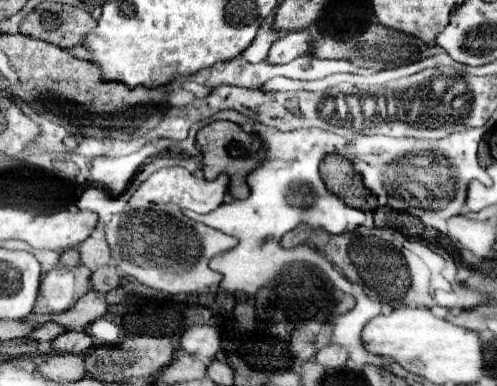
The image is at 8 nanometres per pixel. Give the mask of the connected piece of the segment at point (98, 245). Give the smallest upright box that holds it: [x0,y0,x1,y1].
[77,236,111,272]

